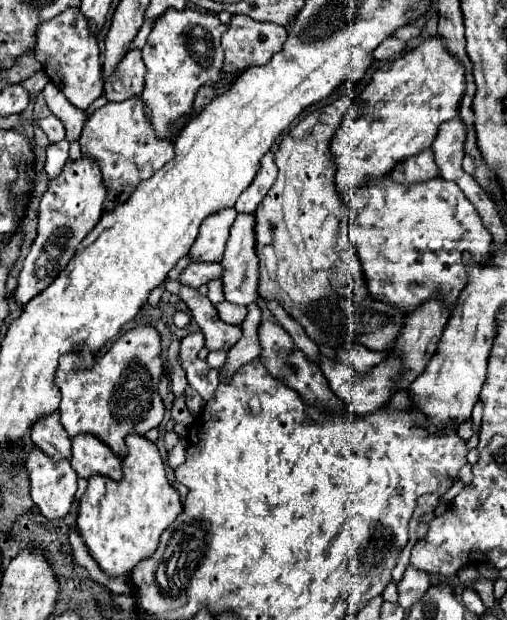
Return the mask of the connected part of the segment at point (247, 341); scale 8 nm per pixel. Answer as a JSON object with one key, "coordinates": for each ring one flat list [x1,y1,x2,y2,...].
{"coordinates":[[259,299,253,301,249,307,249,313,243,321,243,337,239,339,237,345,231,347,229,355,227,355,227,363,225,367,219,371,219,379,231,377,231,373,235,369,239,369,243,363,251,363,251,359,259,357,259,341,255,339,255,327,261,321,261,307,259,307]]}

